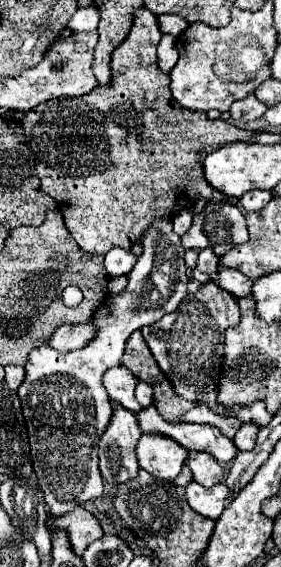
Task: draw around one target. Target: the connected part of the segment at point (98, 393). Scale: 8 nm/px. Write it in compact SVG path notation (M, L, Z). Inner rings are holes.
M161 217L153 219L141 235L141 243L143 253L129 273L127 287L119 295L113 295L107 315L95 317L99 325L97 337L83 349L71 353L53 351L49 345L33 349L25 365L27 377L17 389L29 431L33 471L53 517L69 513L77 505L103 495L103 479L97 467L97 443L113 413L101 383L103 373L109 367L121 365L125 341L133 331L159 321L187 295L189 275L183 261L185 247L181 245L181 237L173 231L173 221Z

